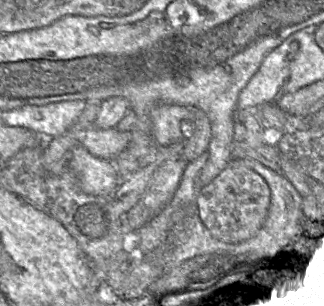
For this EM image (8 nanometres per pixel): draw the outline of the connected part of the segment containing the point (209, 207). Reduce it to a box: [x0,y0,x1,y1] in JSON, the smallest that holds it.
[197,159,271,245]

